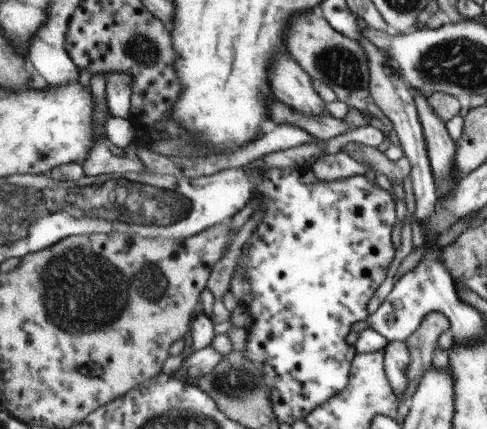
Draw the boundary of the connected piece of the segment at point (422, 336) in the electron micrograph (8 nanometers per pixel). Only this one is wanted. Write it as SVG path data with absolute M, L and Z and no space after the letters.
M431 311L420 320L419 326L406 338L404 343L409 351L409 360L405 374L409 388L397 394L399 400L409 400L412 397L415 392L413 387L419 384L424 372L431 367L431 357L437 347L439 334L449 328L450 324L443 314Z

